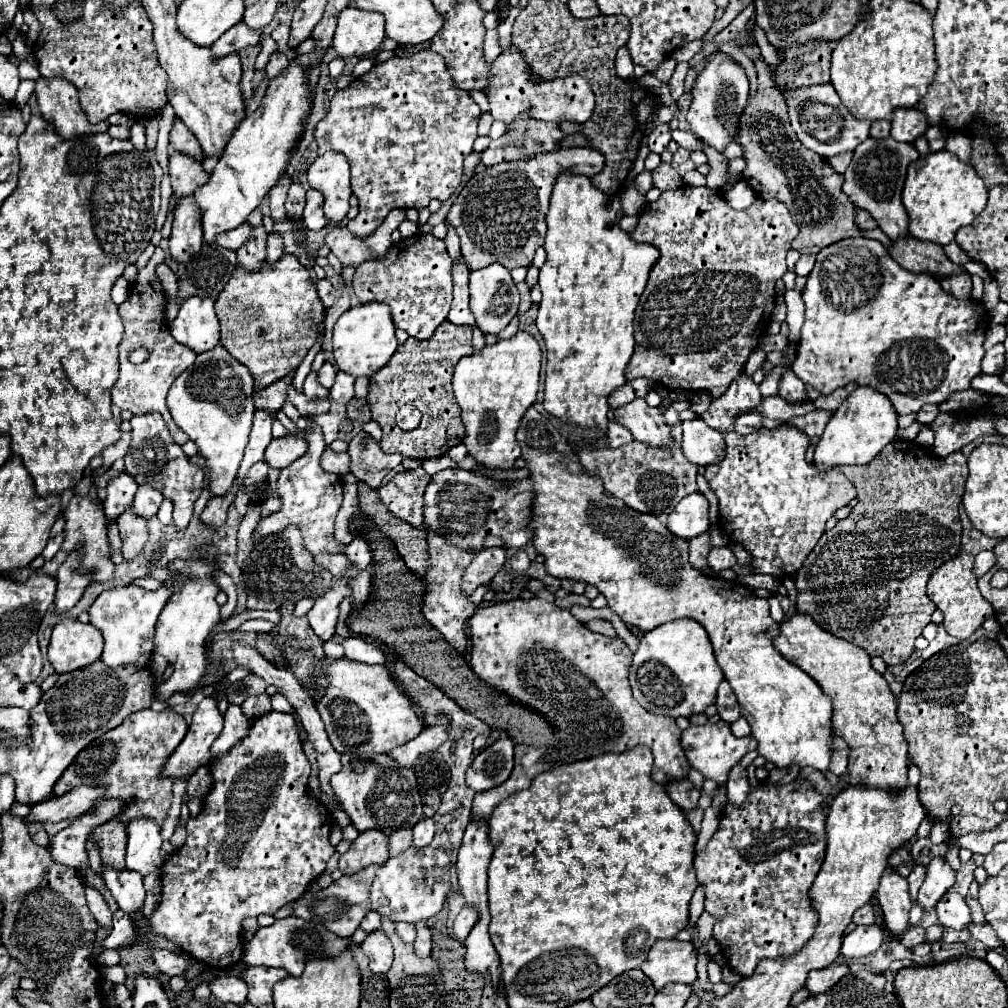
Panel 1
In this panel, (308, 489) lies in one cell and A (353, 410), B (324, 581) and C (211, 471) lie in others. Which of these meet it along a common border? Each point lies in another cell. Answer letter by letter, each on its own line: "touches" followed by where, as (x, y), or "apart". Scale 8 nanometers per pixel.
A: apart
B: touches (301, 537)
C: apart

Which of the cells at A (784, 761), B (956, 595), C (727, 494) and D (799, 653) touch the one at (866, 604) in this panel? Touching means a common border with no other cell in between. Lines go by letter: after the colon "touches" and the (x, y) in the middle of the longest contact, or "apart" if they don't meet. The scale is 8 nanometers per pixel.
A: apart
B: touches (930, 577)
C: touches (808, 553)
D: touches (834, 634)

